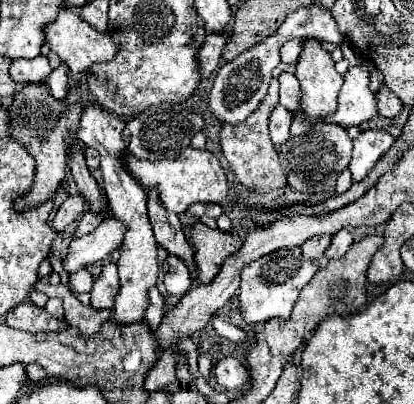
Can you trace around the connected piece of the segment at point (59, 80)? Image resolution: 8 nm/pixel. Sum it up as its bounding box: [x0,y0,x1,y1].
[43,63,69,101]

